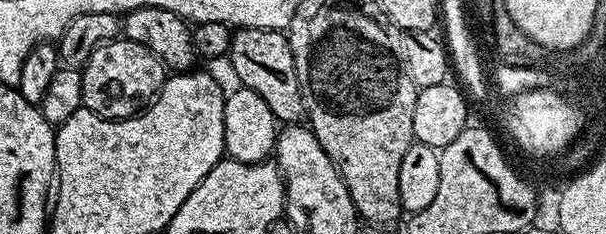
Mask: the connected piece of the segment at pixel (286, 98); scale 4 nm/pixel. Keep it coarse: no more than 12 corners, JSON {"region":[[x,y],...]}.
{"region":[[237,29],[226,58],[277,123],[305,117],[287,33]]}

